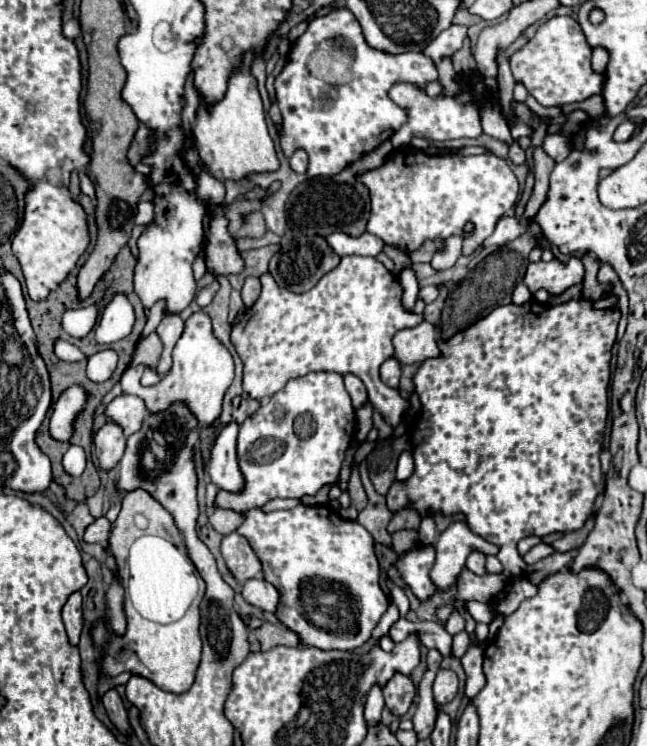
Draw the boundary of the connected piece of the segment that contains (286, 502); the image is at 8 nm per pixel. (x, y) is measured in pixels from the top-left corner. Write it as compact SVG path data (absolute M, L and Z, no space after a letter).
M274 499L272 500L272 504L266 504L266 506L262 506L262 510L266 510L266 512L270 512L270 510L278 510L278 508L294 508L294 506L298 506L300 504L299 499Z

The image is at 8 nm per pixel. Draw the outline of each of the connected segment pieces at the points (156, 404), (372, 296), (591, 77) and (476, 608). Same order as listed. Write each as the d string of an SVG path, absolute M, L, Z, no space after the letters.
M202 310L190 314L190 318L184 322L184 332L172 350L172 360L174 360L172 372L168 376L164 376L152 388L144 388L140 384L142 366L130 366L120 380L122 392L144 398L146 408L150 412L162 412L172 402L182 400L182 402L188 402L190 410L196 414L200 424L216 422L216 418L222 412L224 394L234 378L234 360L232 360L232 354L228 352L228 348L214 336L212 318L208 314L204 314Z
M344 256L338 268L328 272L312 290L302 294L280 288L270 276L270 272L262 274L260 282L262 282L260 298L252 308L246 310L242 320L232 326L232 342L244 362L244 392L260 402L276 394L280 388L284 388L290 378L298 378L308 372L354 374L368 388L370 404L374 406L374 410L380 412L382 418L396 428L402 416L406 414L406 410L410 408L410 402L404 400L398 394L398 390L388 388L380 380L380 366L384 360L388 360L394 354L392 348L394 334L404 328L414 328L422 322L420 314L412 314L402 308L400 280L392 272L388 272L376 258Z
M554 16L544 22L536 36L510 58L512 74L518 82L528 88L542 106L562 106L572 102L582 102L594 94L602 92L604 76L594 72L590 66L592 48L580 24L572 16Z
M470 601L467 603L468 612L477 622L493 621L495 614L492 613L487 604Z

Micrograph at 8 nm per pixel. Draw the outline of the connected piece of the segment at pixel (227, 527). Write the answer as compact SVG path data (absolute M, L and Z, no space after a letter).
M208 484L208 490L206 490L206 512L208 512L208 520L214 526L214 530L224 536L234 532L242 522L242 516L238 512L228 510L228 508L218 508L214 504L214 486L212 484Z

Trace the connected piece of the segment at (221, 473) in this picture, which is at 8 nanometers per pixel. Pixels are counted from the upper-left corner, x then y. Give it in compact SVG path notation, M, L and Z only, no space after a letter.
M234 422L224 426L216 436L212 458L208 462L208 474L218 490L226 492L244 490L244 476L240 472L236 456L236 436L238 436L238 424Z

